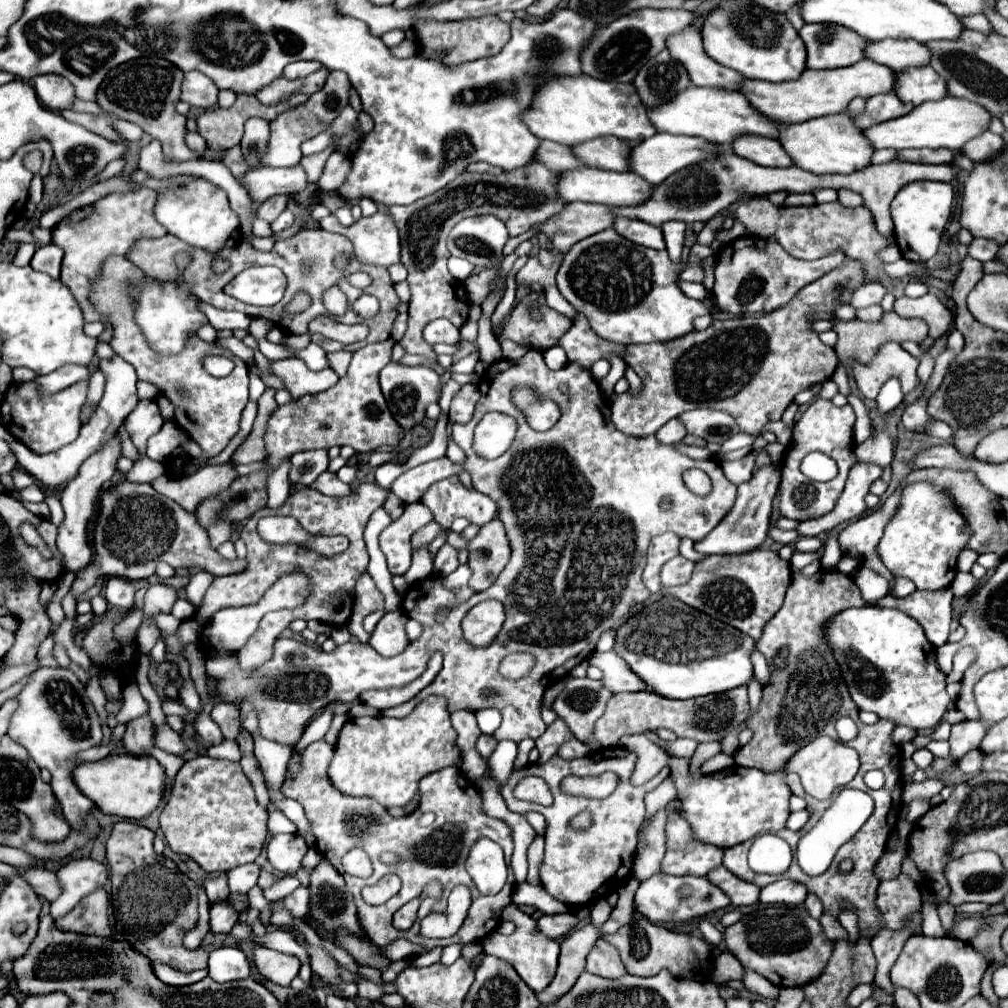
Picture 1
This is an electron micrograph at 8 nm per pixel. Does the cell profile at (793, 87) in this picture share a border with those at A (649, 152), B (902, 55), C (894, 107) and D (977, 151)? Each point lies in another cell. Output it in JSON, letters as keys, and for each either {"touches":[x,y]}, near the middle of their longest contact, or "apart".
{"A":"apart","B":{"touches":[880,63]},"C":{"touches":[878,93]},"D":"apart"}

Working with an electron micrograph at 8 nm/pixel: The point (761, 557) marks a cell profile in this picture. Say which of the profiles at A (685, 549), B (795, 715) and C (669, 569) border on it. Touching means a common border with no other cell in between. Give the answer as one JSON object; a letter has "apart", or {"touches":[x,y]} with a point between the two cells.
{"A":{"touches":[678,546]},"B":{"touches":[778,609]},"C":{"touches":[679,584]}}

